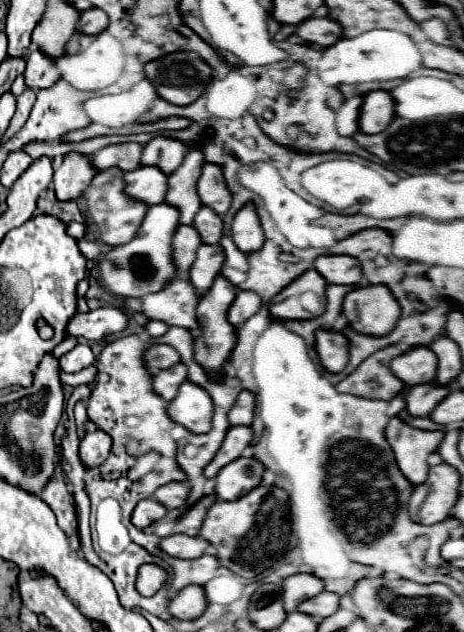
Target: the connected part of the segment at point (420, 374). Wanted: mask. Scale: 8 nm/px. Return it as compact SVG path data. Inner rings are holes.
M413 347L391 361L391 371L405 385L429 383L437 377L437 357L433 357L429 347Z

